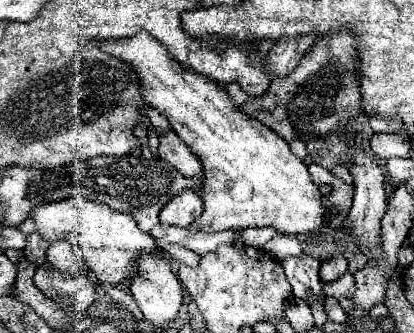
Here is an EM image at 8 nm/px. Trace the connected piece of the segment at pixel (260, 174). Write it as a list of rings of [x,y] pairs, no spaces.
[[[145,32],[131,38],[103,40],[103,52],[123,60],[139,78],[143,102],[163,114],[173,132],[199,156],[203,166],[203,214],[189,232],[221,232],[273,226],[285,234],[319,232],[325,224],[319,186],[311,182],[307,166],[291,154],[289,144],[269,126],[247,116],[221,84],[183,68],[157,38]]]

